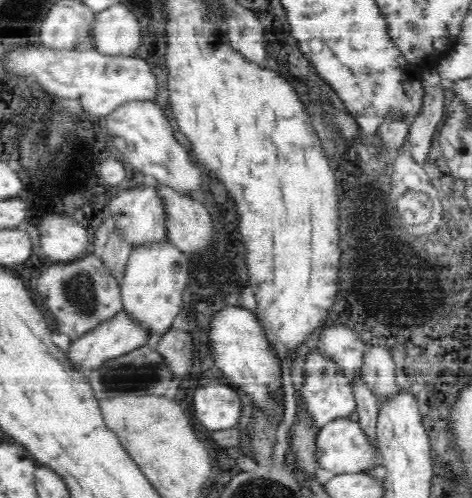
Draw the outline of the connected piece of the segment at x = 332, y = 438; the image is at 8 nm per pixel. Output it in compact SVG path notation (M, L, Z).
M349 418L322 427L314 439L314 449L317 465L334 474L363 473L375 461L381 463L381 456L373 460L372 445L359 423Z

